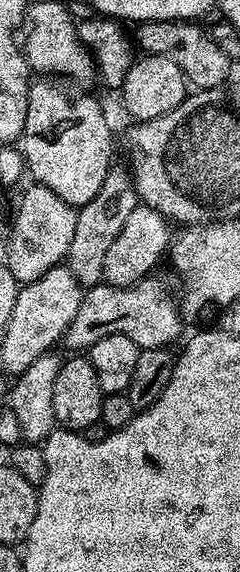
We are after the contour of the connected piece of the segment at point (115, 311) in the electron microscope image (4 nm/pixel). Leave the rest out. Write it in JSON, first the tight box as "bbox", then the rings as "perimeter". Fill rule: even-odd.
{"bbox":[64,276,181,352],"perimeter":[[[146,276],[130,286],[102,284],[88,287],[79,304],[79,312],[75,312],[75,320],[71,320],[67,328],[64,345],[73,349],[70,351],[85,352],[103,340],[103,336],[122,334],[127,340],[135,340],[141,351],[172,347],[172,342],[181,334],[181,314],[177,311],[179,298],[173,295],[167,279],[157,277]]]}

